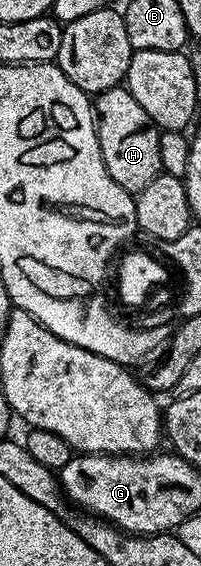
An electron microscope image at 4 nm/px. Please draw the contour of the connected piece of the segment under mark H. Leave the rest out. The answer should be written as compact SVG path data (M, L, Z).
M126 85L114 86L94 95L93 109L95 131L99 137L101 156L105 160L109 176L133 196L139 195L163 169L159 127L151 119L149 112L145 112L145 108L141 108L141 104L133 100Z

